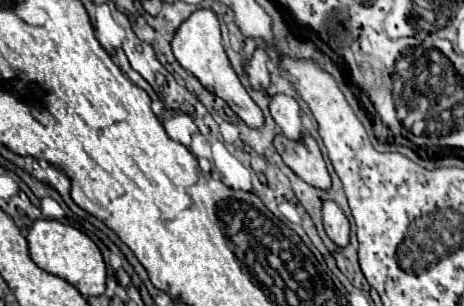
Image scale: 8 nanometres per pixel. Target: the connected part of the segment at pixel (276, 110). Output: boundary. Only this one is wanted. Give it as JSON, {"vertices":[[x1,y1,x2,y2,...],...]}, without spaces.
{"vertices":[[277,93,269,101,269,111,275,119,275,123,281,127,283,135,289,139,301,139,307,131,301,127,299,119,299,105,293,97,287,97,283,93]]}

